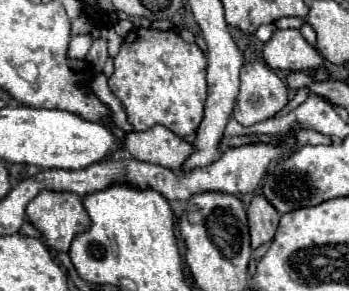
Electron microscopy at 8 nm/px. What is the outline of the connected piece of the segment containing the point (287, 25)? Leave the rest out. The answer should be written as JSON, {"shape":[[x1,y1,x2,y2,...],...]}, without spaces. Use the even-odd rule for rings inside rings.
{"shape":[[282,17,276,21,276,27,278,29,300,29,304,25,304,21,306,19,302,19,302,17]]}

